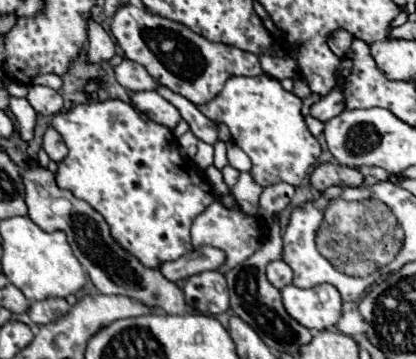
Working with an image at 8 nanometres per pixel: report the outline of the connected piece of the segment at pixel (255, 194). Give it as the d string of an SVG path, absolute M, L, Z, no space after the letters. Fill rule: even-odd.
M240 173L238 183L230 191L236 197L242 213L246 213L248 217L256 217L258 215L258 199L260 199L262 187L258 187L254 183L250 173Z

